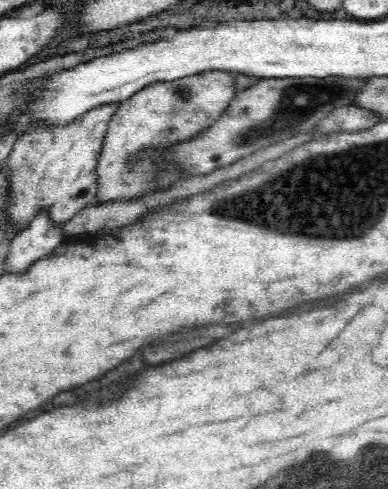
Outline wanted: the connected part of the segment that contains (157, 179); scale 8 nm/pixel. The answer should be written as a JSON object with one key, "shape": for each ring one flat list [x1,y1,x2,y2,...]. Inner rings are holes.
{"shape":[[211,70,175,82,155,83,126,99,113,113,103,147,96,157,94,202,145,197,149,191,171,189,175,183,191,177,179,162,173,160,173,149,193,142,213,126,225,113,235,93,237,80,231,73]]}

